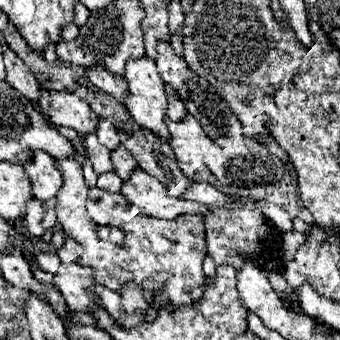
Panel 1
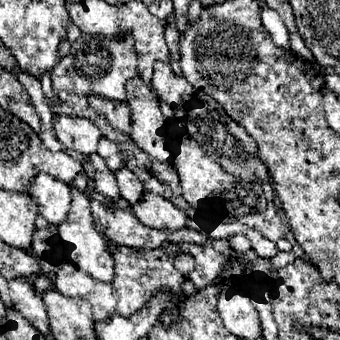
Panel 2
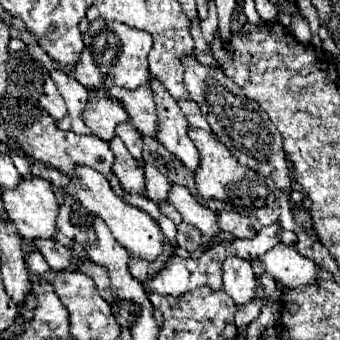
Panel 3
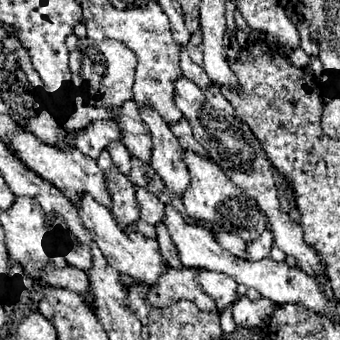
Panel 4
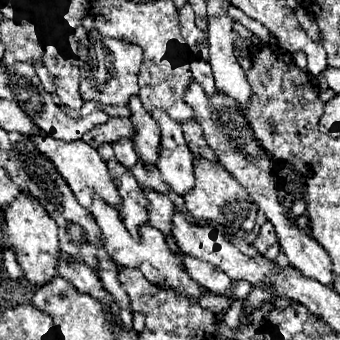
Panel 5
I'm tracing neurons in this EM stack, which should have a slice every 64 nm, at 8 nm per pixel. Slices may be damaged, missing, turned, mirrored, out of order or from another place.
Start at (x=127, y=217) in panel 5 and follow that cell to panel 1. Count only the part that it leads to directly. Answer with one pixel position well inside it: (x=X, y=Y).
(x=101, y=157)

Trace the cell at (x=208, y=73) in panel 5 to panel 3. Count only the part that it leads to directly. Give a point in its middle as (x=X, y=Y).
(x=203, y=52)

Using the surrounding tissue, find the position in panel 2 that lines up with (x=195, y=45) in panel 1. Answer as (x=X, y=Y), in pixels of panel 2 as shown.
(x=189, y=57)

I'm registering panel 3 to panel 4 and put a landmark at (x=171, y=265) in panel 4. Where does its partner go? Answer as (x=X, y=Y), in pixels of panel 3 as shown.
(x=186, y=251)

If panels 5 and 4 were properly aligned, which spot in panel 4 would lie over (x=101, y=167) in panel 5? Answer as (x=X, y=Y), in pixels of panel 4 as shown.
(x=99, y=177)

